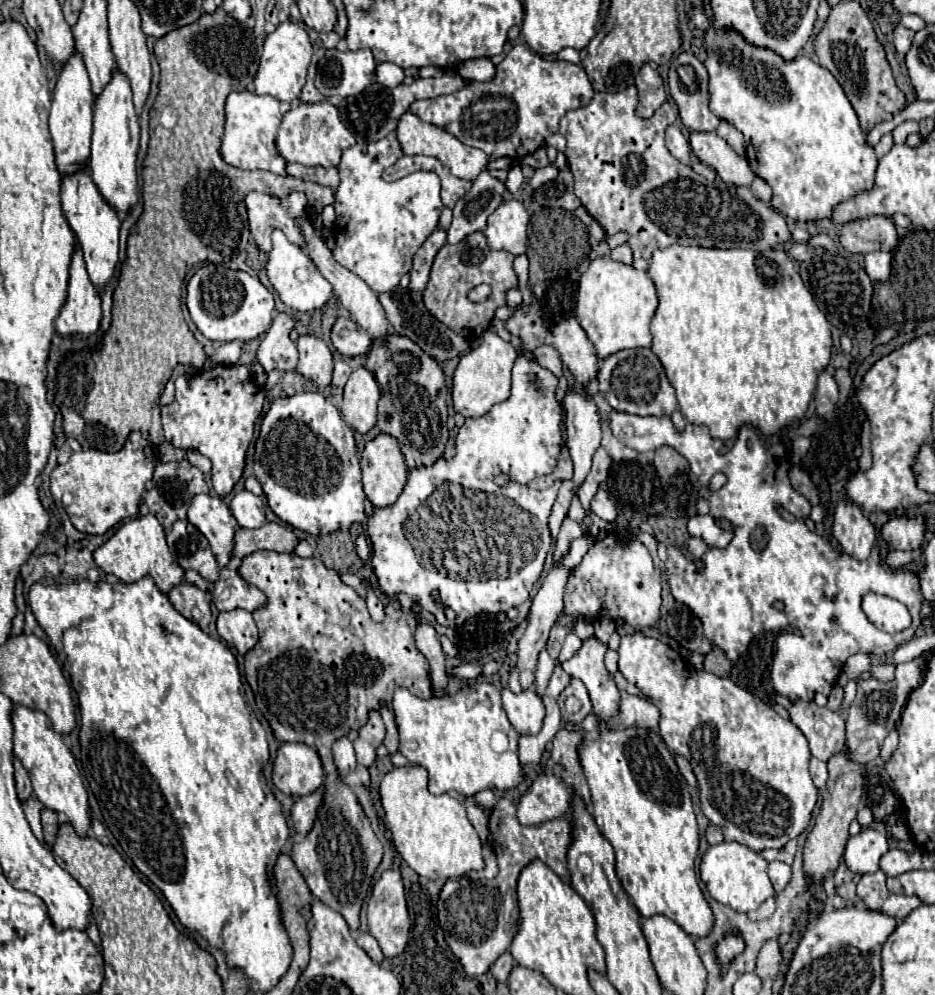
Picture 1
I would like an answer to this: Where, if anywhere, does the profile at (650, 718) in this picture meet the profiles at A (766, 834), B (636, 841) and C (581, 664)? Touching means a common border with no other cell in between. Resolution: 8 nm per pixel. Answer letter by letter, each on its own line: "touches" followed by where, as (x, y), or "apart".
A: touches (660, 714)
B: touches (635, 727)
C: touches (617, 714)

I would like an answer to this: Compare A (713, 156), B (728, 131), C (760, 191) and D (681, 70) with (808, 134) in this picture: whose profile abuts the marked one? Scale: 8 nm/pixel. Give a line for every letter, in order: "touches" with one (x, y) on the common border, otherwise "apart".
A: touches (750, 165)
B: touches (738, 130)
C: touches (768, 184)
D: touches (708, 90)

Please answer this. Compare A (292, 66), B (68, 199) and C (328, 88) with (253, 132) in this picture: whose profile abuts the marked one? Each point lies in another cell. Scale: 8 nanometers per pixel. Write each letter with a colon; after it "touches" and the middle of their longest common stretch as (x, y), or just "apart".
A: touches (269, 95)
B: apart
C: apart

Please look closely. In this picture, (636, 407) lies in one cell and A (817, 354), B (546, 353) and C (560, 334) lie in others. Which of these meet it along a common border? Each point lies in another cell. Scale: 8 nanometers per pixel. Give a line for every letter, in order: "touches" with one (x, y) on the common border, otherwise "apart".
A: touches (666, 376)
B: apart
C: touches (598, 371)

